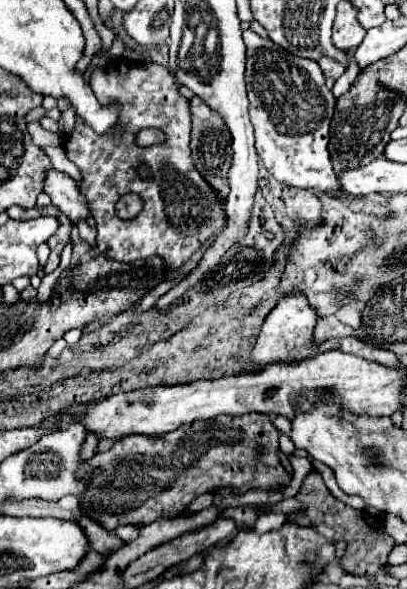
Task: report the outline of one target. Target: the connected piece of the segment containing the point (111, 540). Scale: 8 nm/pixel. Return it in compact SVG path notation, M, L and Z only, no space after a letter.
M83 518L79 520L79 524L83 524L87 538L91 538L91 548L101 554L113 554L125 546L123 540L119 540L115 534L109 534L103 526L93 522L91 518Z

